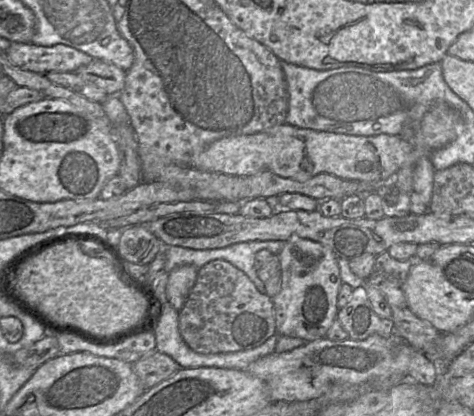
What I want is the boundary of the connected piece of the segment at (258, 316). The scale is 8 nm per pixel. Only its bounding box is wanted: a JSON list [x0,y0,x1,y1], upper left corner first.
[178,260,276,354]

